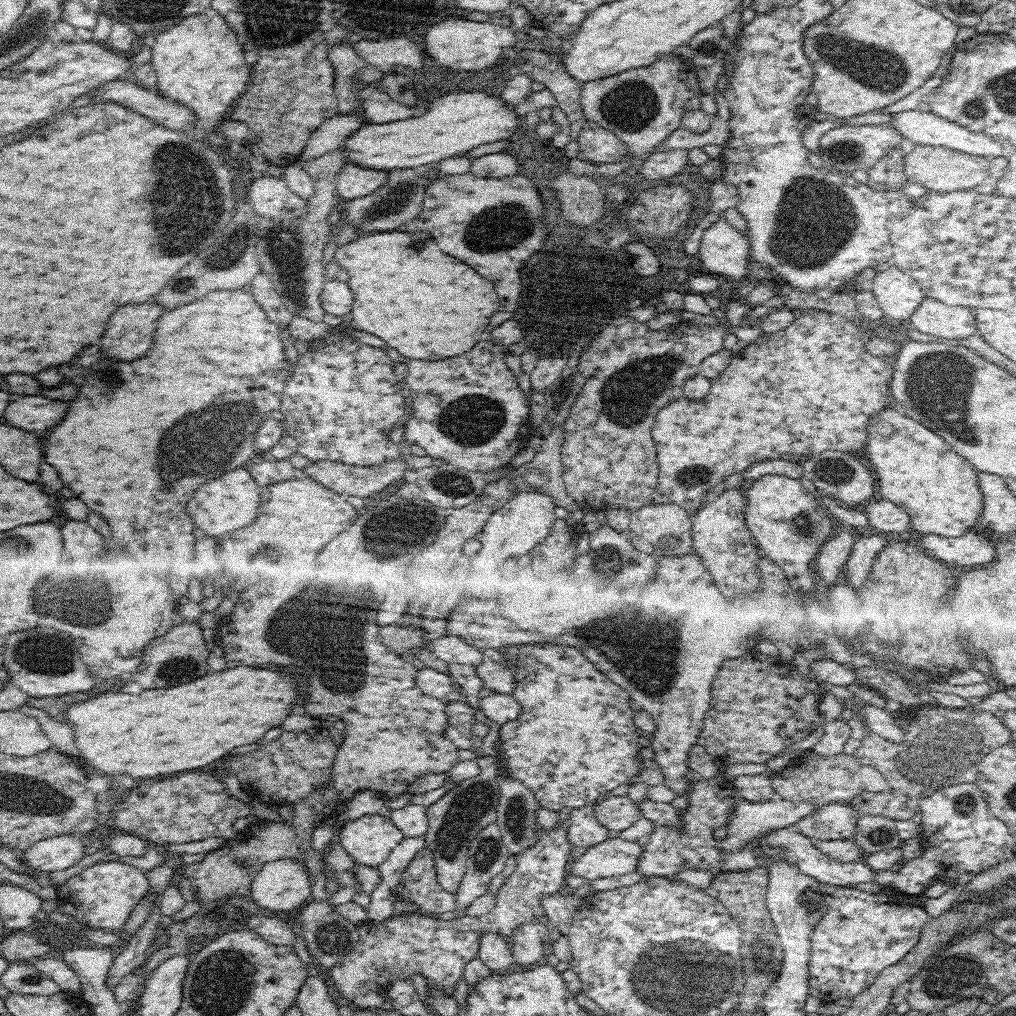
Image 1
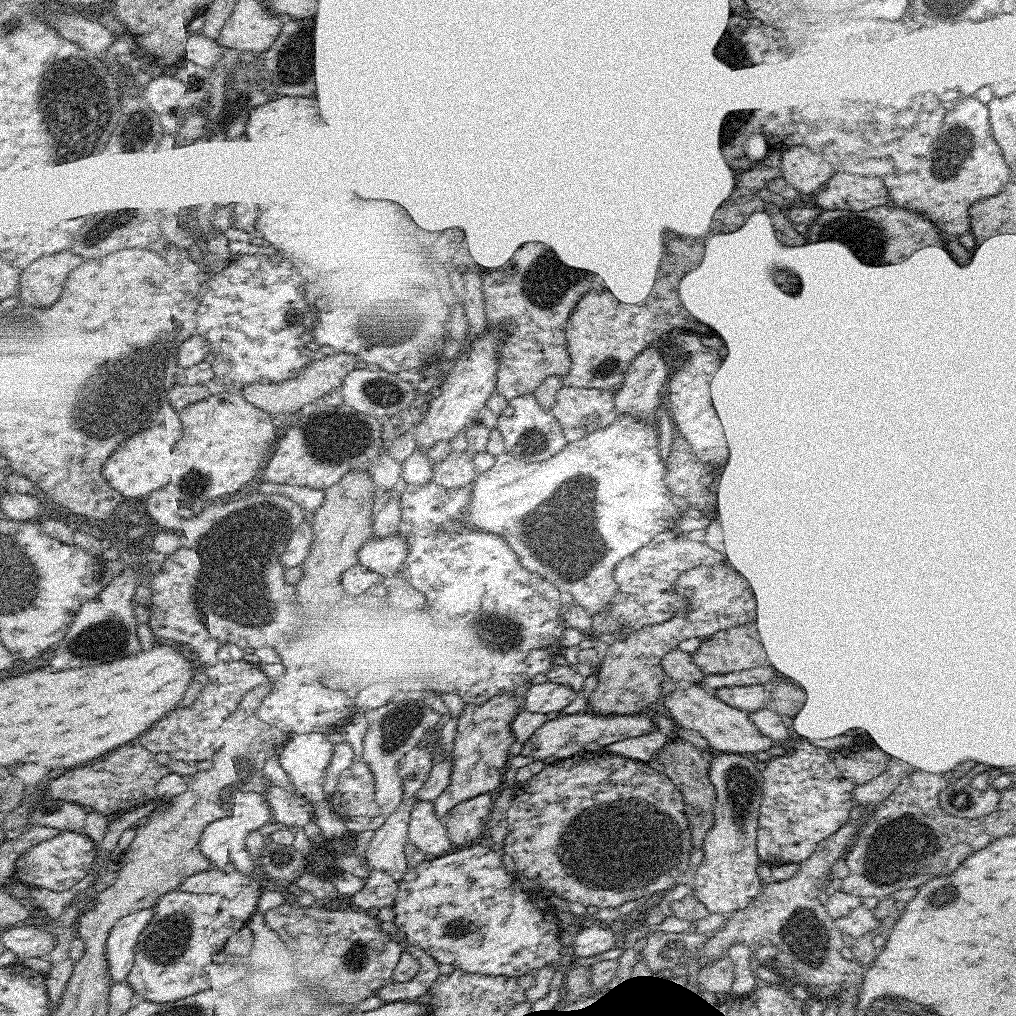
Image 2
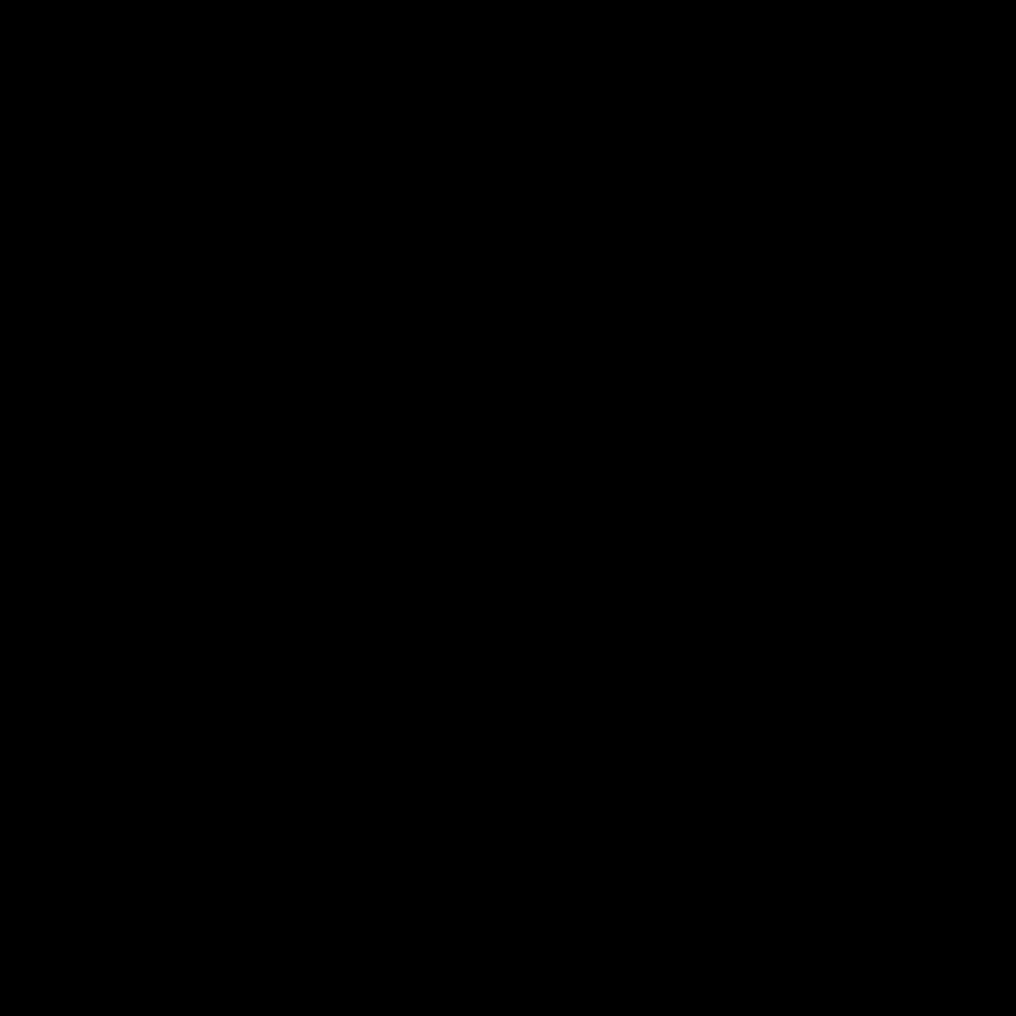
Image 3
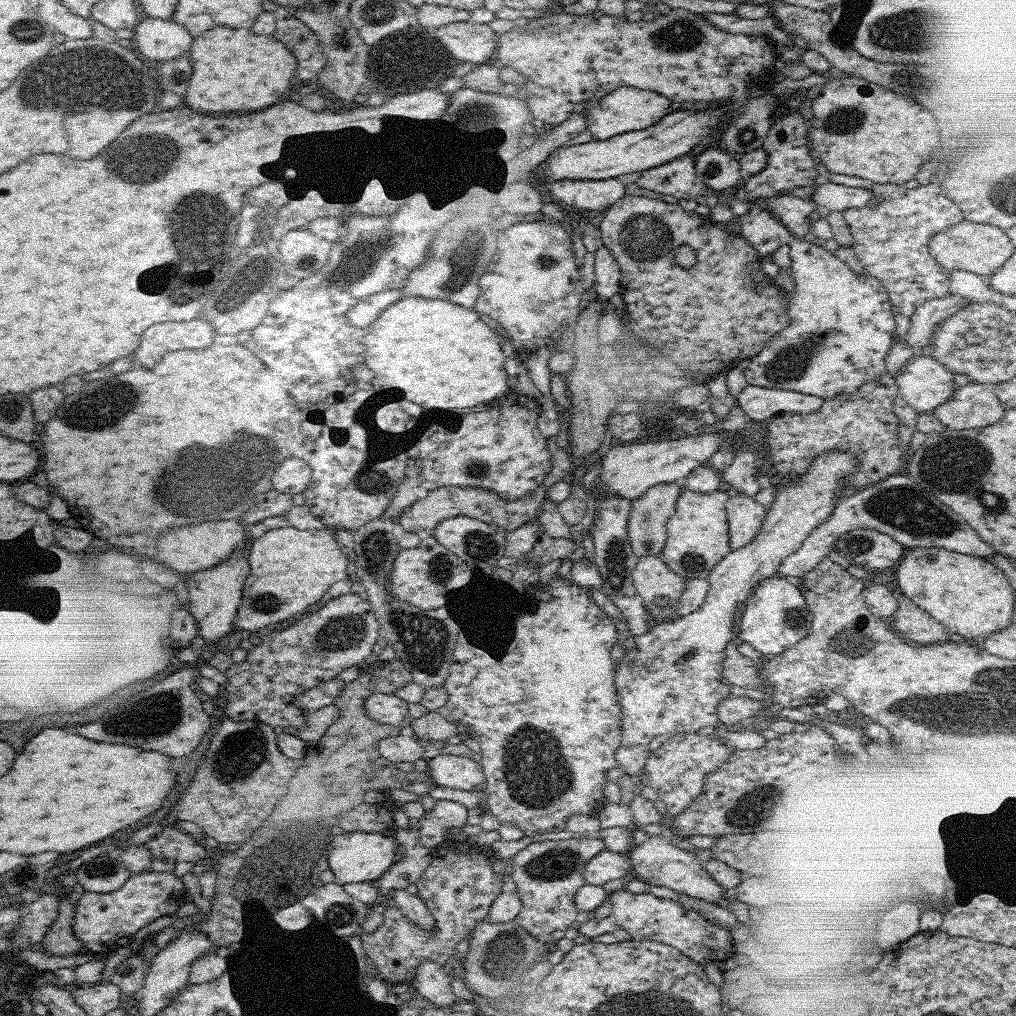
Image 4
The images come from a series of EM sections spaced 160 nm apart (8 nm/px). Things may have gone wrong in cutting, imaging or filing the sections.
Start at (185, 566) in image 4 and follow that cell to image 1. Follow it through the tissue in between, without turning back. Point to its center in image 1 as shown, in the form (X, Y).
(227, 504)

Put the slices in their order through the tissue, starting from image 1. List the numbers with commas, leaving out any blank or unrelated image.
1, 2, 4

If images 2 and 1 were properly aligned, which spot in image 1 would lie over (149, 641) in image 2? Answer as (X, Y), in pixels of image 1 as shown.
(228, 670)

